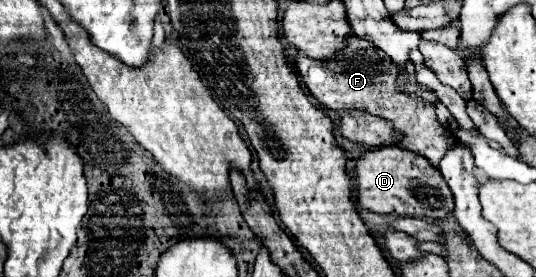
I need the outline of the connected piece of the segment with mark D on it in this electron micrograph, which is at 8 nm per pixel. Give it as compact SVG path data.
M398 146L368 148L356 160L356 198L358 206L378 214L434 218L444 220L452 216L454 200L448 184L440 176L440 170L430 166L424 156L402 150Z

